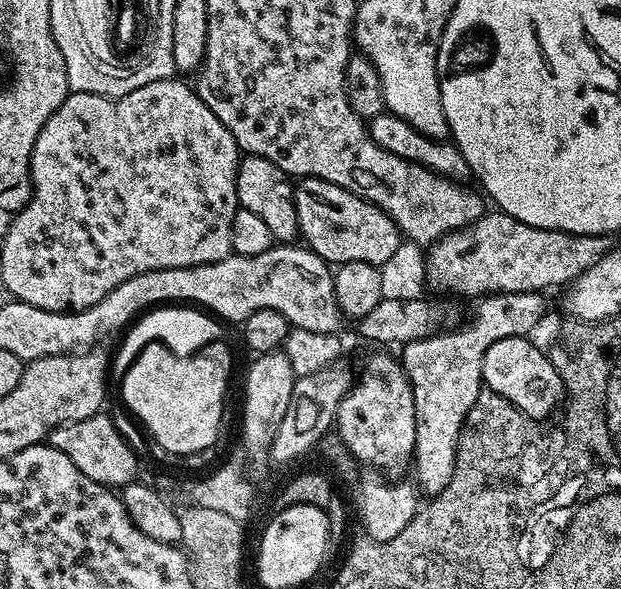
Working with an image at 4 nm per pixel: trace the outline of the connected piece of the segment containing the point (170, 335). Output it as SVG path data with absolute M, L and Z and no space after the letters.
M169 305L151 309L141 315L125 333L126 338L115 356L112 356L111 375L116 378L123 377L136 360L137 354L148 344L162 343L179 356L192 356L208 344L221 341L222 327L223 323L217 317L194 306Z

